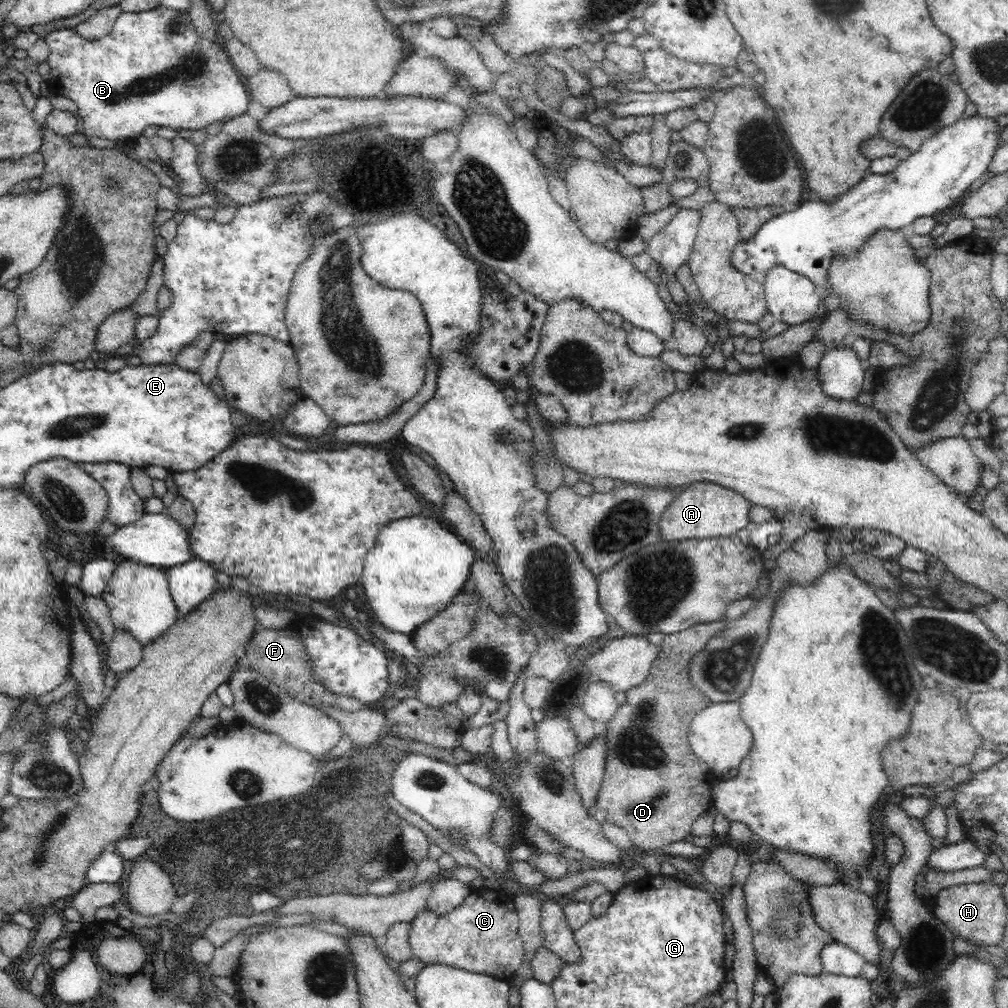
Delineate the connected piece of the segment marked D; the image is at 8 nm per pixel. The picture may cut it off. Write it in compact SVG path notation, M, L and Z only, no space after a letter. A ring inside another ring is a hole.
M723 619L666 635L648 678L640 686L626 691L625 703L621 704L614 716L607 721L608 754L606 754L605 776L597 792L594 806L595 809L606 812L608 822L614 822L626 829L633 842L635 853L656 852L657 849L684 840L690 834L692 823L709 809L712 800L711 786L716 777L711 775L708 780L698 780L698 776L710 773L710 770L691 749L688 728L696 714L708 708L711 702L688 680L687 666L689 658L726 625L726 620Z

